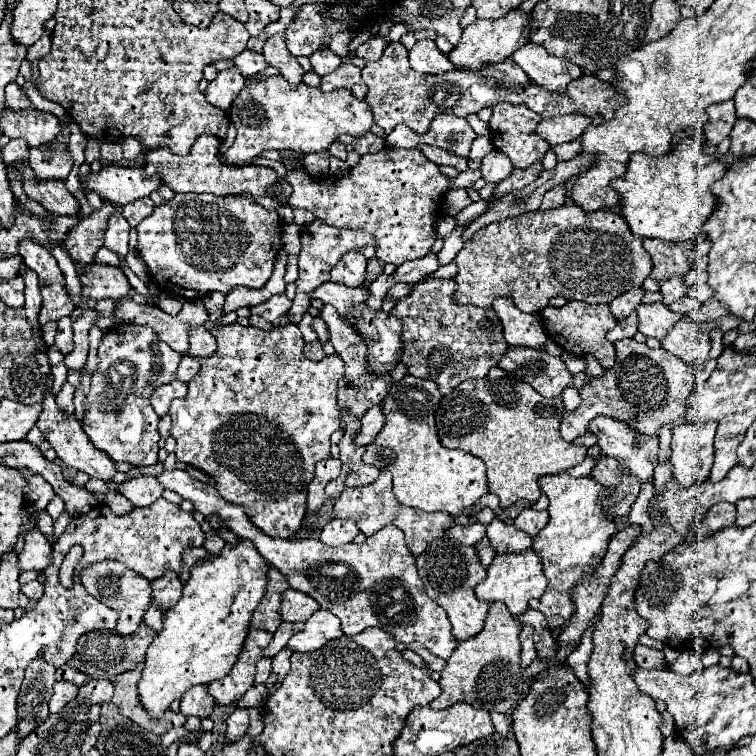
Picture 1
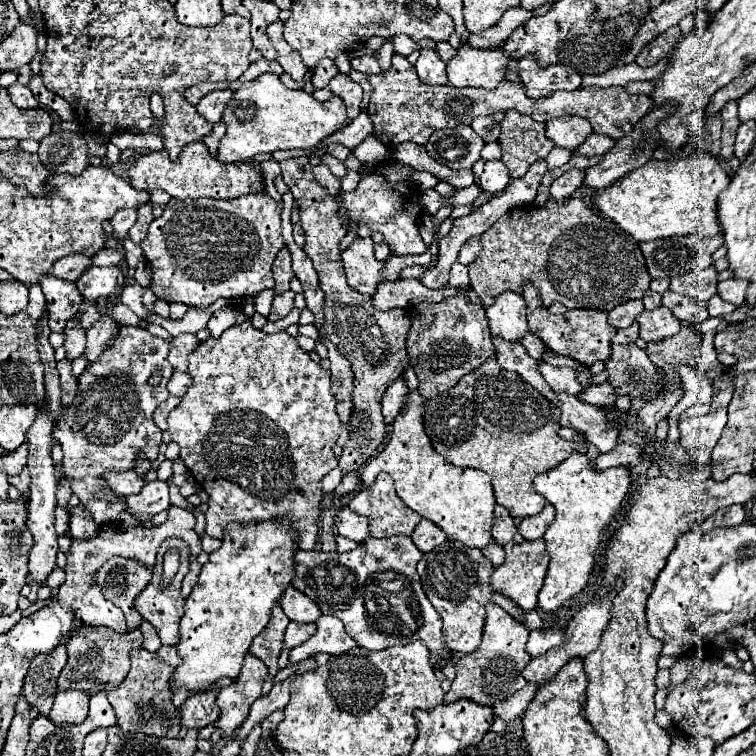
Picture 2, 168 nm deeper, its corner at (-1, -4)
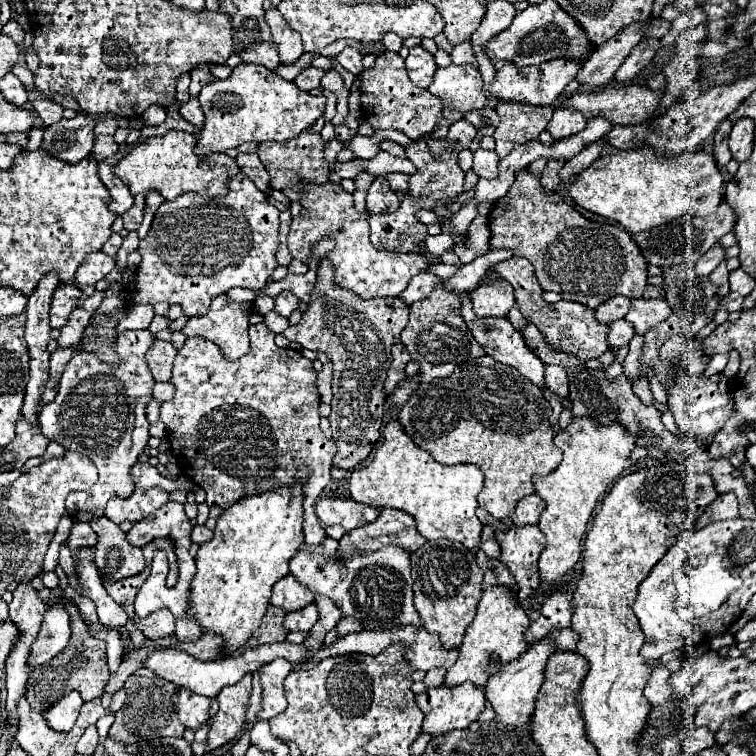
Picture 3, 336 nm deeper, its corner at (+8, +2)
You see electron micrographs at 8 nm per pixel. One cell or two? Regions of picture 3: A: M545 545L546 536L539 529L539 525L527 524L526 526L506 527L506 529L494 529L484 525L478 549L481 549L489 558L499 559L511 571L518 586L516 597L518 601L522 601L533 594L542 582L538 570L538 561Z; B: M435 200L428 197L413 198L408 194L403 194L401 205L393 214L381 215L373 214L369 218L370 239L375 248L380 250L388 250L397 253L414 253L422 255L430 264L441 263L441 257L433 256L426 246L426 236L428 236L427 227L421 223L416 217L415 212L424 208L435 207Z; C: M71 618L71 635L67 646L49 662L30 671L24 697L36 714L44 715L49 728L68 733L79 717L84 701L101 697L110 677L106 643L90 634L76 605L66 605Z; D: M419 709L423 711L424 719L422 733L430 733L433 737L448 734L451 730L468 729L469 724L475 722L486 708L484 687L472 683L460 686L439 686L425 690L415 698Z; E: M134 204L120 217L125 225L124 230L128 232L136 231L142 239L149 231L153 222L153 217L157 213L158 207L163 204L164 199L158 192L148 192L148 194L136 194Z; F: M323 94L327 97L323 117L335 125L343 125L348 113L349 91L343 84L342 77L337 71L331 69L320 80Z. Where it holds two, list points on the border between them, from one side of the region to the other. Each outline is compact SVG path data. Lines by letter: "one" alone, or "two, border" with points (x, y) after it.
A: two, border (494, 529), (493, 535), (499, 547), (498, 558)
B: one
C: two, border (83, 701), (80, 695), (73, 690), (51, 705), (44, 714)
D: one
E: two, border (145, 195), (143, 216), (136, 231)
F: two, border (323, 91), (330, 91), (336, 98), (335, 113), (330, 121)

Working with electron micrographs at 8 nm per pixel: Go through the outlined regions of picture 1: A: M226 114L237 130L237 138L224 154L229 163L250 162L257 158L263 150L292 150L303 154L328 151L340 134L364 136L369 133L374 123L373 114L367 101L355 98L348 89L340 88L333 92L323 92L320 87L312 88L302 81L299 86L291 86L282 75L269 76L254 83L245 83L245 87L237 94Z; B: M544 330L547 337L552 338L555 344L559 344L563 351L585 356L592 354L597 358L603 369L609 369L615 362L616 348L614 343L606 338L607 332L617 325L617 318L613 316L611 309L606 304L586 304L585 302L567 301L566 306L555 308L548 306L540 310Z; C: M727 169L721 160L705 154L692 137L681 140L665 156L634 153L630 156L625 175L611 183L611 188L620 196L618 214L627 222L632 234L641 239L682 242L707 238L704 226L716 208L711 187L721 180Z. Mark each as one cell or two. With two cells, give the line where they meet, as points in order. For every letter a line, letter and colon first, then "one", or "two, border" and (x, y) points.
A: one
B: one
C: one

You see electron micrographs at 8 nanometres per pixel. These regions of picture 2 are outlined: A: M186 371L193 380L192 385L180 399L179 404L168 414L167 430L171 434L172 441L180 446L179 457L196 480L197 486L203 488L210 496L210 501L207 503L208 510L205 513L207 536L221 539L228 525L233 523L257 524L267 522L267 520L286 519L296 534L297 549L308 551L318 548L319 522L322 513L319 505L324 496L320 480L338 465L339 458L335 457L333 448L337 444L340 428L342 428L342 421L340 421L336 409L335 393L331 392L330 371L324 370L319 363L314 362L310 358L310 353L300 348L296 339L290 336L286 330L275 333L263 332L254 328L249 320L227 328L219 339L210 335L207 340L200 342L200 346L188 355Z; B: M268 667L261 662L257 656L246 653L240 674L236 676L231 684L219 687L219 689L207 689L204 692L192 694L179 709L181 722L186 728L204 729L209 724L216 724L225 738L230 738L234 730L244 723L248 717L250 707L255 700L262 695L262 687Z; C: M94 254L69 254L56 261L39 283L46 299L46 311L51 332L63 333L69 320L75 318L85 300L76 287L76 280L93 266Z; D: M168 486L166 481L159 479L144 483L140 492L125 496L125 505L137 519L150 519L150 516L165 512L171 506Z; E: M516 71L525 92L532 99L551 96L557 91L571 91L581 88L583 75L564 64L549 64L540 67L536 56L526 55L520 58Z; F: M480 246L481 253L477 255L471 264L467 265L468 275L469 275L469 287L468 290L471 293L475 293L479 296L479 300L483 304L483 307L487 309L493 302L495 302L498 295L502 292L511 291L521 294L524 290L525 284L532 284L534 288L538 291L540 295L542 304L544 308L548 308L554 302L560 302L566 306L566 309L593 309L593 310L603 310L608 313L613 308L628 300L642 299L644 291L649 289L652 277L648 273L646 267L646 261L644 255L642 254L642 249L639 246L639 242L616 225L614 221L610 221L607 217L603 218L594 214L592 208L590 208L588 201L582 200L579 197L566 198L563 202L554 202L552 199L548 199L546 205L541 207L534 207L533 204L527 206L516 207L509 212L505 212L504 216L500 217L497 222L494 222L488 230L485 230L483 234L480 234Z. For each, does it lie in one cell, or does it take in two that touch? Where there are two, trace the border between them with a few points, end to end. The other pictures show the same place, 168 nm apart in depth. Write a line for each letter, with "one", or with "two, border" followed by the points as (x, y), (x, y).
A: one
B: two, border (216, 690), (215, 704), (220, 710), (216, 723)
C: two, border (48, 273), (61, 278), (74, 282)
D: one
E: one
F: one

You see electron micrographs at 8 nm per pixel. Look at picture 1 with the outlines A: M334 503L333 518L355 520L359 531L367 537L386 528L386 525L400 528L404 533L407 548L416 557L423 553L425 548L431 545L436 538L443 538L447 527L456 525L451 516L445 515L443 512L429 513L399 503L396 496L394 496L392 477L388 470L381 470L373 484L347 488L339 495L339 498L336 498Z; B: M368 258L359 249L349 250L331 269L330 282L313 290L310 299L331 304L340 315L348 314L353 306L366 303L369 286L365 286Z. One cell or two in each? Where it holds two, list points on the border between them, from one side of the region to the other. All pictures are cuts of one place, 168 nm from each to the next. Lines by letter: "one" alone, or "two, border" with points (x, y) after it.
A: one
B: two, border (330, 281), (350, 286), (364, 285)

